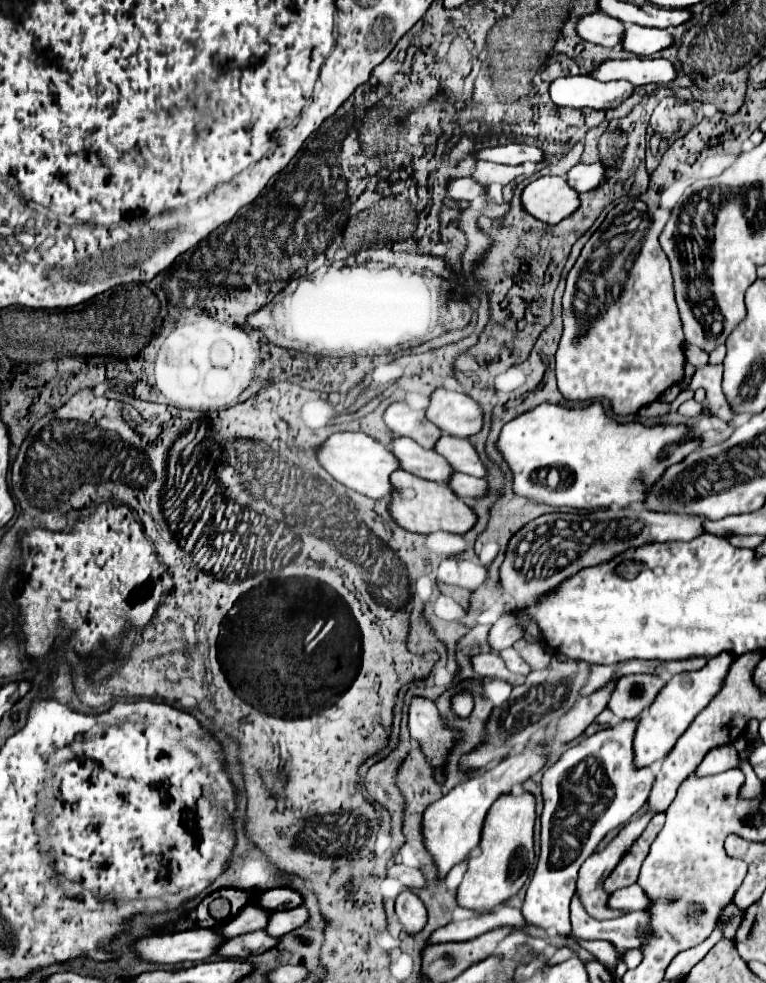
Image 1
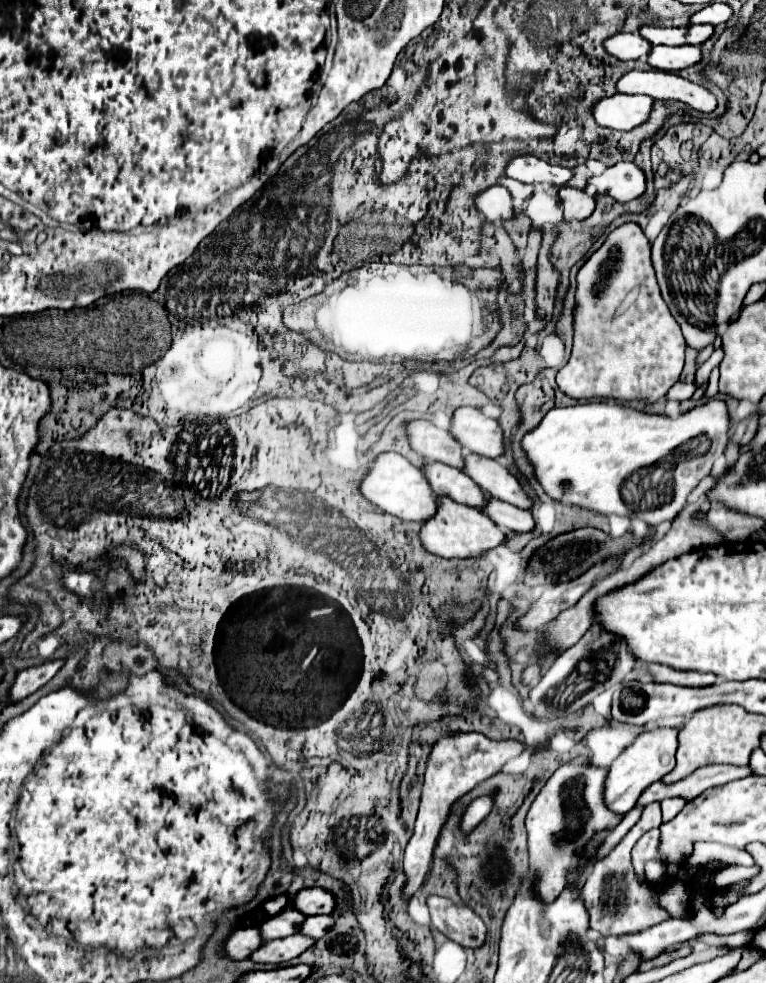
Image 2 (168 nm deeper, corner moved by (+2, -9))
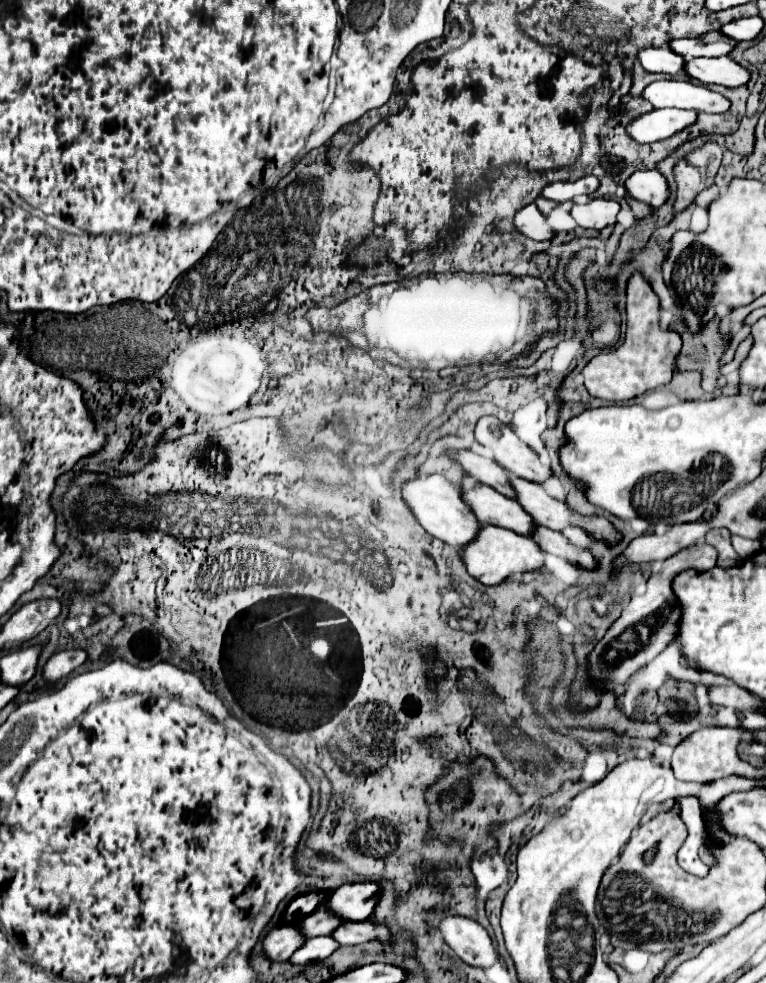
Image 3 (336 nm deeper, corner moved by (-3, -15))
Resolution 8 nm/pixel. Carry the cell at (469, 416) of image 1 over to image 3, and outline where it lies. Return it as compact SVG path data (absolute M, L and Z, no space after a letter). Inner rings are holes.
M484 416L476 424L476 440L490 448L496 456L496 462L502 464L514 476L520 476L530 482L546 482L552 476L552 468L542 464L538 454L524 442L518 440L514 430L494 416Z

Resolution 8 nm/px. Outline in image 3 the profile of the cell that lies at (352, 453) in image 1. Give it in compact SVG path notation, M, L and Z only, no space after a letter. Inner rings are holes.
M440 474L424 476L408 482L402 490L402 496L416 514L418 522L424 526L424 530L450 546L470 544L476 538L476 532L480 532L482 528L480 520L476 520L476 516L472 516L472 510L468 510L468 504L464 504L462 488L458 484L452 484L448 478Z

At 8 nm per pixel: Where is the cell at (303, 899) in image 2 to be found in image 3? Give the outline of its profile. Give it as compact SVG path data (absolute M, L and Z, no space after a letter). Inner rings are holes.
M376 882L344 884L328 896L326 908L338 916L344 916L346 920L360 922L368 920L374 914L378 900L380 900L380 884Z

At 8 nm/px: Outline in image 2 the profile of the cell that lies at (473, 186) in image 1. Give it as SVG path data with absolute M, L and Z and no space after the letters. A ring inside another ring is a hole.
M491 186L475 194L473 204L477 212L491 222L501 222L501 220L515 216L515 210L511 206L511 196L503 186Z

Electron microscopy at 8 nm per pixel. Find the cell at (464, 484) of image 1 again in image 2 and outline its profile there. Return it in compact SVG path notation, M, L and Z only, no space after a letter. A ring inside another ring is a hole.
M487 498L483 512L503 530L503 532L527 532L533 528L533 518L529 510L519 510L509 502Z

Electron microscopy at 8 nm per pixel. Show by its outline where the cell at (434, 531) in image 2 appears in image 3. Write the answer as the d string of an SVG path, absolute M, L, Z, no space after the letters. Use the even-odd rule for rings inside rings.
M484 526L480 530L478 538L472 540L468 546L464 546L462 556L466 562L468 574L484 586L498 586L498 584L506 582L512 574L528 574L528 572L536 572L544 566L542 550L532 538L520 536L512 530L498 528L498 526Z

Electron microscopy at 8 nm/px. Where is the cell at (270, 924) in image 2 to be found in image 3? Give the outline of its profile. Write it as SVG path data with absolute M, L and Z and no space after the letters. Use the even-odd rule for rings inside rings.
M320 906L316 912L312 912L300 922L300 928L308 938L314 938L314 936L332 934L342 922L346 922L342 916L336 916L334 912L324 912L324 906Z

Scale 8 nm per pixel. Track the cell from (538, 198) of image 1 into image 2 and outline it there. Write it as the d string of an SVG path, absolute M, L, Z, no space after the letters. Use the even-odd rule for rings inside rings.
M561 186L557 194L559 194L559 200L563 204L565 220L585 220L595 210L593 196L579 190L579 188Z

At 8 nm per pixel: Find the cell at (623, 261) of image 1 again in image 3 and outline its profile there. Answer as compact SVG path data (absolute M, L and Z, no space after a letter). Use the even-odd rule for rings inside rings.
M634 274L626 288L626 338L624 344L614 352L600 352L594 356L586 368L582 370L586 390L602 400L608 402L624 402L632 400L648 390L654 390L662 384L668 384L674 370L674 358L682 348L680 334L668 330L660 330L660 302L650 284L640 276Z

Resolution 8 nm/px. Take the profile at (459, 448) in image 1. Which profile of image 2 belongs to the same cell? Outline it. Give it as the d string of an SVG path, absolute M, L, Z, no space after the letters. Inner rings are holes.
M467 454L463 456L463 472L487 494L523 510L531 508L531 500L521 490L517 478L511 476L507 468L501 466L497 460L479 454Z

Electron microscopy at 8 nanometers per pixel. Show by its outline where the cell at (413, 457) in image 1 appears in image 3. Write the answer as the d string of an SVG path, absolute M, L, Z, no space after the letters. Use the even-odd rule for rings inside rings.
M478 484L474 490L464 490L464 500L484 524L502 526L524 536L534 536L538 528L536 520L532 520L516 500L506 498L484 484Z

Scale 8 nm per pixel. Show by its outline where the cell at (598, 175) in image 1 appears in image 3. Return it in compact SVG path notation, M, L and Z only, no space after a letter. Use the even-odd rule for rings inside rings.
M640 170L626 180L626 188L632 198L646 202L654 208L668 200L668 182L658 170Z

